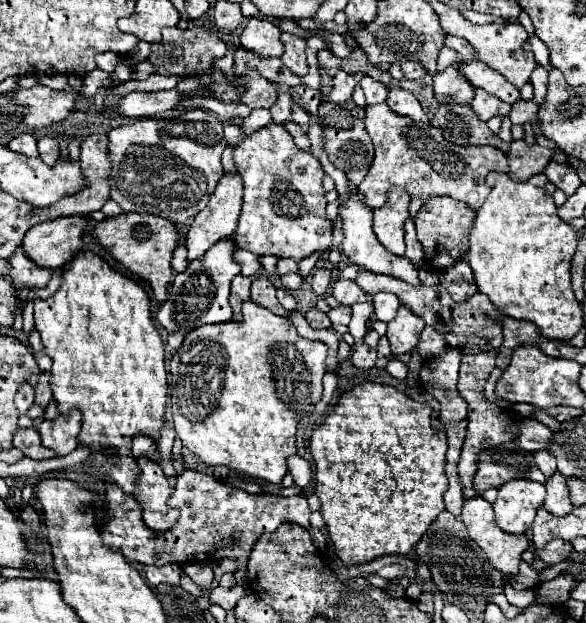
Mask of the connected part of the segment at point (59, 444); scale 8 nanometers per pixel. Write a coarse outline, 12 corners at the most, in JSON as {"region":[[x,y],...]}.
{"region":[[82,413],[42,421],[44,447],[68,455],[78,447]]}

